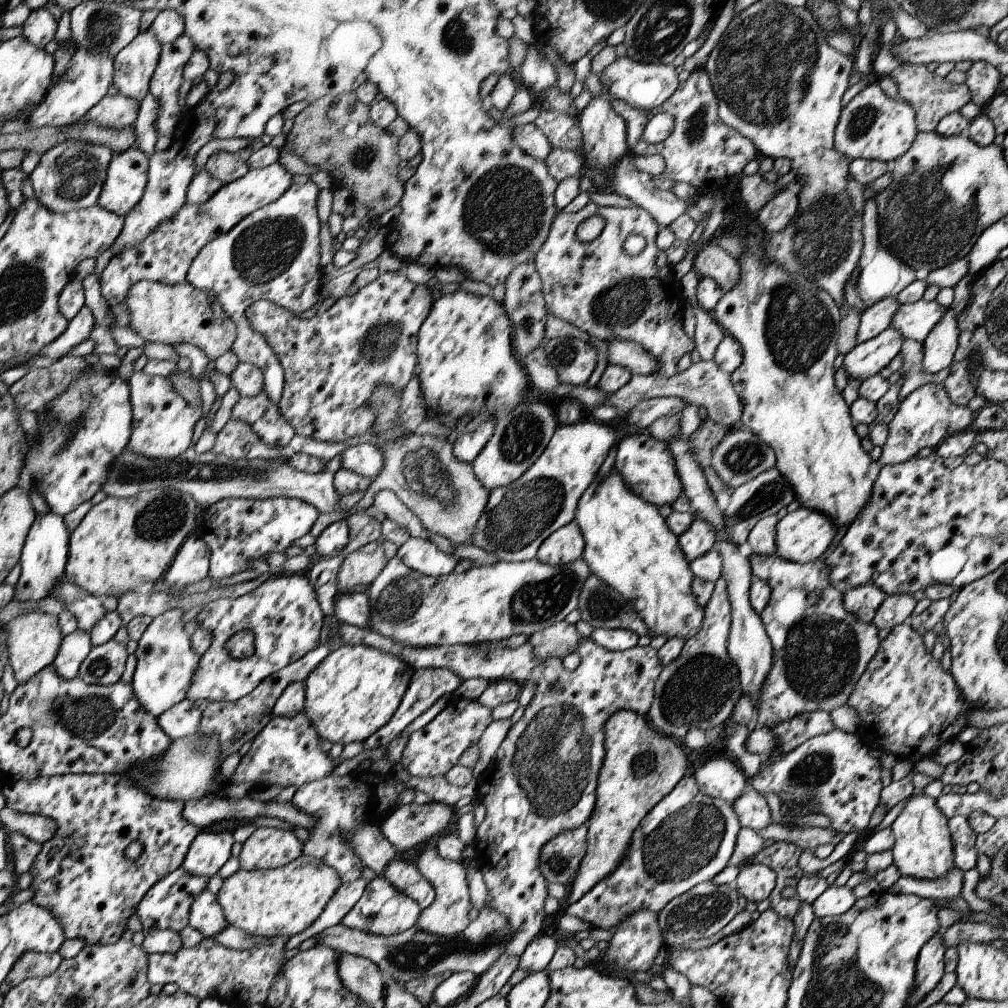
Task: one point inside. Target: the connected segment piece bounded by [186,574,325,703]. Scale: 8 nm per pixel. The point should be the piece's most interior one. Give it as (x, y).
(284, 612)

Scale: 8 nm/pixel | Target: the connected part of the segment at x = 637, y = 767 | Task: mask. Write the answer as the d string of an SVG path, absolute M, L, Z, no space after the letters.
M618 710L611 715L604 726L603 735L605 756L598 774L594 811L586 823L588 826L587 850L580 862L575 878L567 887L567 895L562 900L563 911L570 904L581 900L586 892L590 892L596 884L602 881L602 878L609 876L610 872L614 872L616 866L620 864L620 860L624 858L626 848L630 845L630 838L640 824L640 820L643 820L644 816L662 798L674 790L676 784L686 776L686 770L688 770L688 752L684 745L672 737L662 736L661 733L652 728L646 716L638 715L632 710Z

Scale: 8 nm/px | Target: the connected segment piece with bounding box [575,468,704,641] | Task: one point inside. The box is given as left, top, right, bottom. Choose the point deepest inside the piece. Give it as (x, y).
(628, 545)

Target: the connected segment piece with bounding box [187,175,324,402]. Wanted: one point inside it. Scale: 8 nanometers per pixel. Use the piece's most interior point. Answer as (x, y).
(273, 254)

